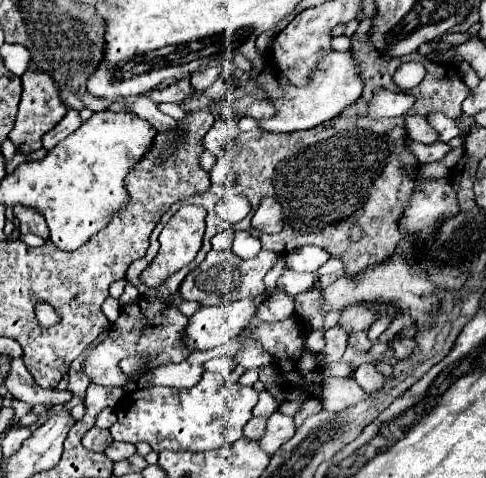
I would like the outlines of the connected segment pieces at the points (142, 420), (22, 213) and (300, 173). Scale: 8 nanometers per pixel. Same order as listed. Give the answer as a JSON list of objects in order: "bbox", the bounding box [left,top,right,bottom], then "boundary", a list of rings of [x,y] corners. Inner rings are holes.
[{"bbox":[110,372,258,452],"boundary":[[[204,372],[192,388],[152,386],[126,394],[118,406],[118,422],[110,428],[114,440],[148,442],[154,452],[190,450],[206,452],[228,446],[242,438],[244,424],[252,418],[252,408],[258,402],[258,392],[242,384],[230,384],[216,372]]]},{"bbox":[14,208,48,240],"boundary":[[[18,208],[18,212],[14,212],[14,214],[20,220],[22,234],[36,234],[36,236],[48,240],[48,224],[42,214],[30,212],[30,208]]]},{"bbox":[232,36,470,274],"boundary":[[[354,36],[350,52],[364,70],[362,78],[366,86],[362,100],[346,108],[342,116],[306,132],[272,134],[252,130],[240,133],[234,145],[238,156],[232,166],[232,176],[238,194],[248,198],[252,214],[264,196],[276,198],[284,210],[284,228],[278,234],[264,234],[254,228],[252,234],[262,242],[262,248],[276,254],[288,254],[304,244],[320,246],[332,258],[340,258],[346,264],[346,274],[356,274],[390,258],[404,238],[400,232],[400,218],[412,198],[412,172],[418,168],[416,156],[406,146],[406,118],[428,116],[434,112],[442,112],[448,118],[460,118],[462,102],[470,94],[470,88],[454,64],[430,62],[418,52],[400,58],[400,62],[396,58],[386,60],[366,42],[354,40]],[[410,60],[420,60],[426,68],[424,80],[416,88],[406,90],[416,98],[410,112],[398,118],[370,118],[368,106],[372,92],[376,88],[394,90],[396,84],[392,82],[392,76],[396,68]],[[354,226],[362,230],[358,242],[350,240],[350,230]]]}]

